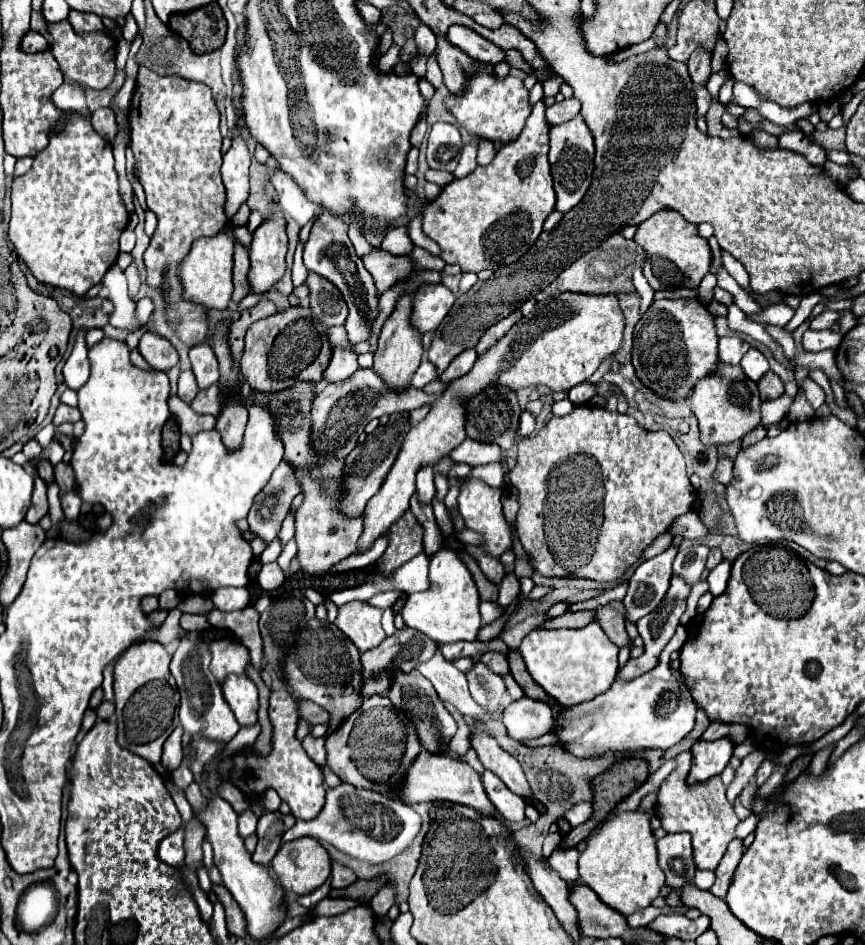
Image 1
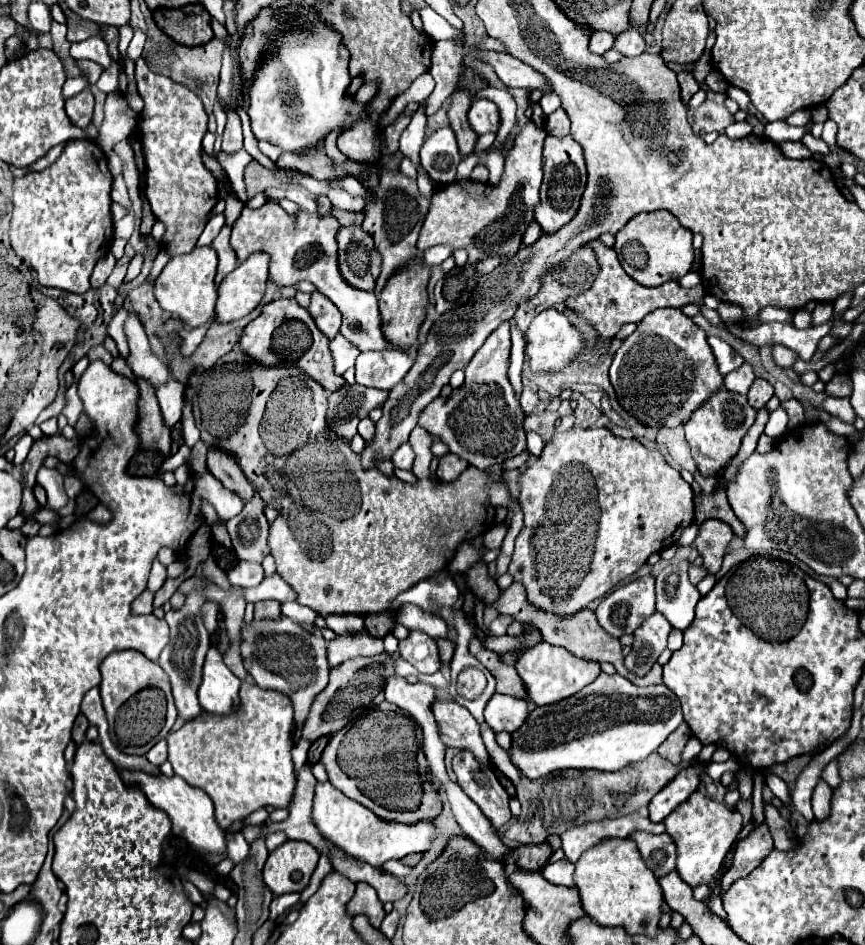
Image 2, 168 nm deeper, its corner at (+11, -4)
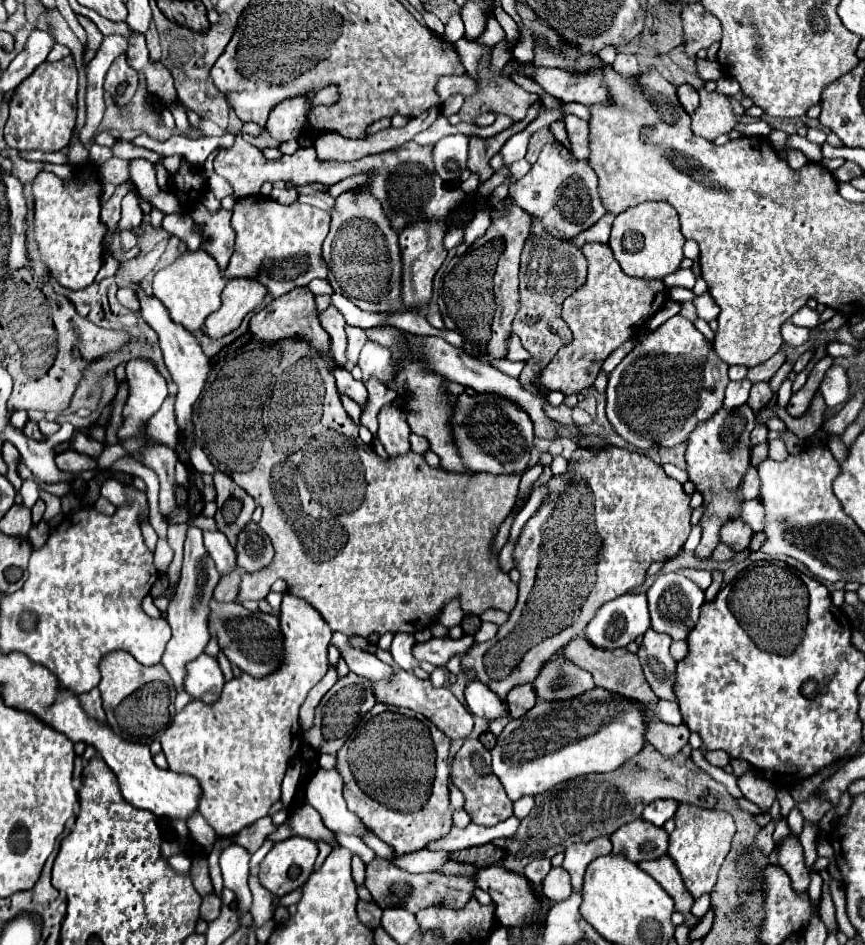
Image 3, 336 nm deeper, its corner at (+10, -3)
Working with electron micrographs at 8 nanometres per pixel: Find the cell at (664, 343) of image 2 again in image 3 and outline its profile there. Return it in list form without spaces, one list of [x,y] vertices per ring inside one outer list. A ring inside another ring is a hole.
[[[682,315],[670,317],[656,331],[650,331],[624,359],[622,363],[608,375],[608,405],[606,413],[614,429],[632,445],[640,449],[648,447],[674,447],[688,439],[694,427],[712,417],[722,407],[724,389],[728,385],[728,363],[716,357],[712,343]]]

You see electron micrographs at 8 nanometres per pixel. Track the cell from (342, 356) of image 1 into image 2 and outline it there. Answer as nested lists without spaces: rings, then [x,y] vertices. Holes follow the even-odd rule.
[[[337,334],[331,340],[331,352],[333,352],[337,374],[343,374],[345,370],[349,370],[355,364],[355,358],[359,356],[359,350],[351,346],[351,342],[347,342],[347,338],[343,338],[341,334]]]

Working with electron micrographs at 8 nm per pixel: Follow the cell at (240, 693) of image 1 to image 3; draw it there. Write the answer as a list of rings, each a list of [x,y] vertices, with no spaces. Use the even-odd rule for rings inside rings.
[[[204,653],[188,665],[188,681],[184,681],[184,691],[192,699],[212,705],[220,697],[224,685],[226,679],[216,657]]]

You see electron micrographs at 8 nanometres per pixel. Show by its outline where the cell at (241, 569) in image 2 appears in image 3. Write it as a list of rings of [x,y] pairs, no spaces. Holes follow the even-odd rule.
[[[204,531],[204,547],[216,563],[216,569],[226,575],[236,569],[236,551],[220,531]]]

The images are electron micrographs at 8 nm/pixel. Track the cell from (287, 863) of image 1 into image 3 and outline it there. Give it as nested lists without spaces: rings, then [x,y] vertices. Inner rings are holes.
[[[290,837],[286,841],[278,841],[260,863],[258,877],[262,887],[276,897],[292,893],[308,881],[316,857],[318,847],[310,839]]]

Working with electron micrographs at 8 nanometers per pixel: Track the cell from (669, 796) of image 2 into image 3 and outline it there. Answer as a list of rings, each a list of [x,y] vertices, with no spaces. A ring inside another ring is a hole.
[[[656,799],[644,809],[642,817],[646,821],[662,827],[676,813],[676,809],[678,809],[678,801],[676,799]]]

